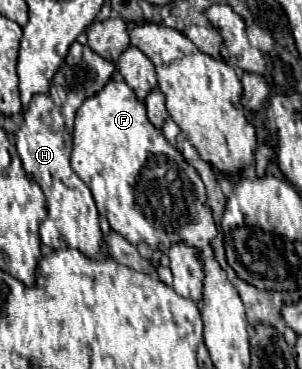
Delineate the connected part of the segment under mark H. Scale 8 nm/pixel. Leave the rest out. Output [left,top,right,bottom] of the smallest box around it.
[16,41,116,259]

